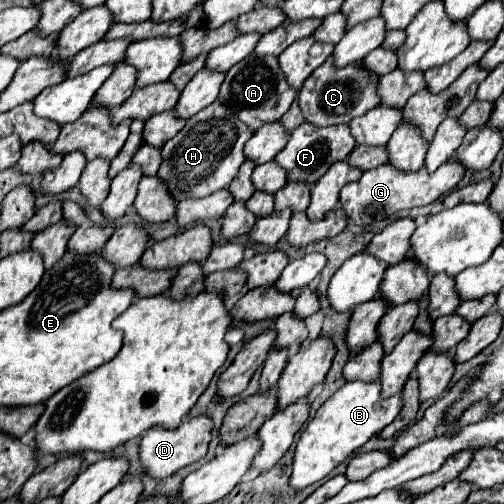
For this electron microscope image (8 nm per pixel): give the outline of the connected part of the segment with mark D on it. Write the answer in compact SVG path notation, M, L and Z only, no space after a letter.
M195 416L191 420L185 420L179 428L175 430L165 430L165 428L151 428L141 444L139 444L139 456L143 460L143 466L153 478L167 478L179 468L201 460L207 454L209 442L211 442L211 430L213 430L213 420L209 416Z

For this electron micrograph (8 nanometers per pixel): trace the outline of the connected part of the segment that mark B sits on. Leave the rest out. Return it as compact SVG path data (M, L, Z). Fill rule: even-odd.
M345 382L315 414L315 418L303 430L293 458L291 488L303 490L321 478L325 478L335 466L345 462L357 448L369 438L377 436L387 424L391 424L403 408L403 396L381 396L379 382Z

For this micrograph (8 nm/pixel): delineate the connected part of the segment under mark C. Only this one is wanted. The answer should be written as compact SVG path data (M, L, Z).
M333 56L325 60L325 64L305 80L299 92L299 106L307 122L315 126L333 126L333 124L349 124L355 116L365 114L367 110L379 106L377 100L377 74L369 72L363 66L363 60L357 60L345 68L337 68L333 64Z

